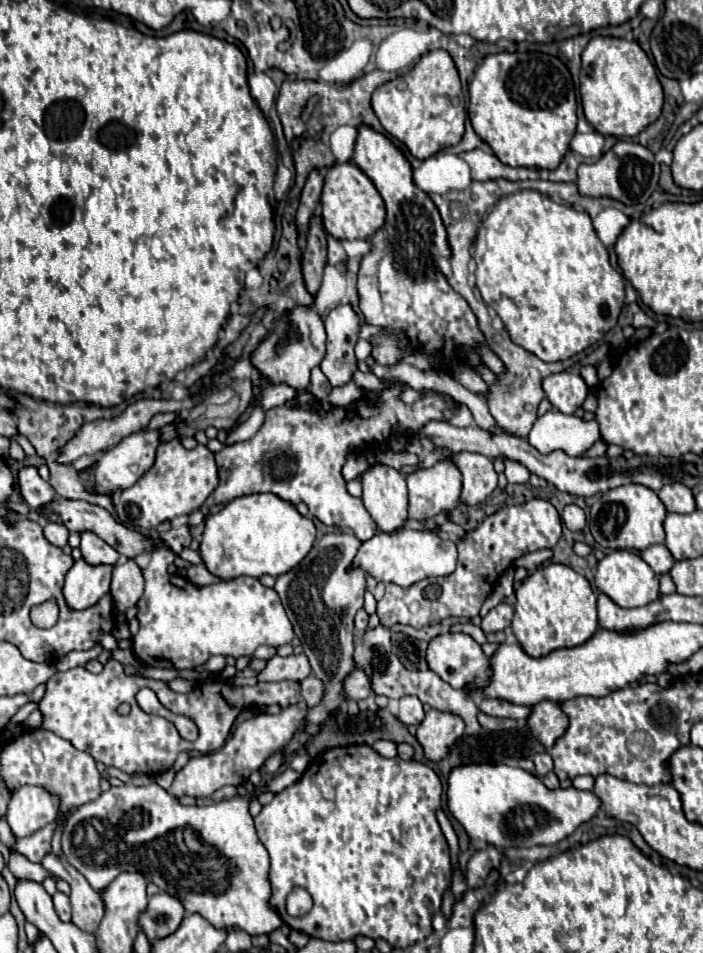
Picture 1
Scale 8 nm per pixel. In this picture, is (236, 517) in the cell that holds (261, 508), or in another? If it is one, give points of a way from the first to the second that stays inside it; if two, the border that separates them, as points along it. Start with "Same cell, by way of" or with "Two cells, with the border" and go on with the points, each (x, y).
Same cell, by way of (246, 513)

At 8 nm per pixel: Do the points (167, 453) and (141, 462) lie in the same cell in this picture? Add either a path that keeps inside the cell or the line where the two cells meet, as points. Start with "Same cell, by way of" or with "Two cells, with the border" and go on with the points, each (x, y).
Two cells, with the border (115, 496), (122, 490), (136, 484), (152, 468), (157, 449), (161, 443)

